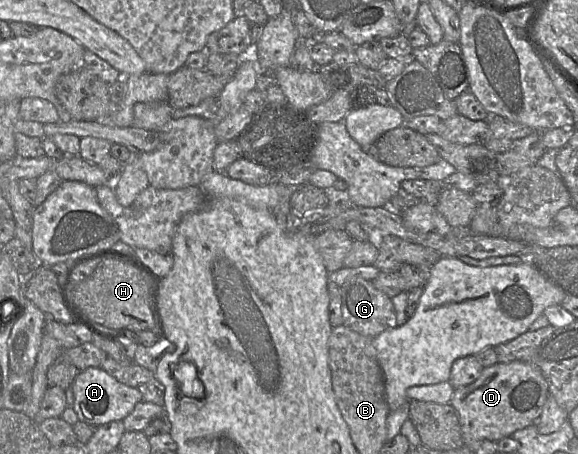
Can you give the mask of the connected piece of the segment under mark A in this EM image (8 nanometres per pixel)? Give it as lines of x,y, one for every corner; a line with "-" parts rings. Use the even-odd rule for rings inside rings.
89,367
80,371
74,379
72,391
73,409
79,421
93,426
101,426
117,420
122,421
133,411
137,403
143,401
138,387
130,387
119,382
101,367

